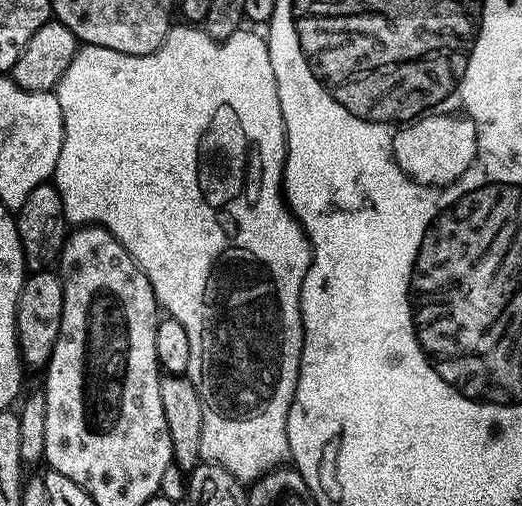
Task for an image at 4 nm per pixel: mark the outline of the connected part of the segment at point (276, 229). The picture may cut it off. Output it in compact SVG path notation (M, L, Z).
M183 24L184 26L173 25L165 36L164 42L154 52L149 54L123 54L114 52L114 48L102 48L101 46L81 45L76 51L74 60L70 60L70 68L62 72L62 80L58 80L54 91L58 105L62 108L62 124L64 125L64 139L62 140L62 152L58 152L58 164L54 175L54 185L56 191L62 196L62 208L64 209L64 220L69 227L81 228L84 226L103 226L117 240L128 249L132 259L140 265L142 272L150 280L152 291L156 293L157 303L162 307L163 313L169 318L178 320L182 328L186 328L186 337L190 339L190 364L188 365L187 377L194 384L198 396L202 400L202 452L201 459L205 462L212 462L216 466L226 468L230 476L234 476L238 481L251 484L256 479L272 470L279 470L289 461L290 444L288 443L288 433L286 432L286 420L288 419L288 409L292 403L292 397L296 391L296 381L300 371L300 353L304 347L304 325L300 319L300 289L304 283L306 272L312 263L312 245L308 243L308 235L296 221L292 211L288 209L288 203L284 200L282 193L282 183L284 181L284 117L282 108L278 104L278 88L274 80L274 68L270 64L270 52L267 41L260 38L252 28L242 28L234 36L230 36L225 42L215 42L211 36L199 25Z

